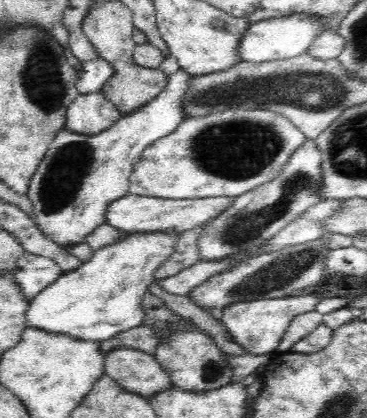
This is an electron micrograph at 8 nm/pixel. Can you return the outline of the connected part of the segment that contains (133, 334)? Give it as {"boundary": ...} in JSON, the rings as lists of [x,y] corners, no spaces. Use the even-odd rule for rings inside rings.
{"boundary":[[[141,324],[139,327],[120,333],[116,338],[102,341],[100,350],[102,350],[102,354],[105,357],[114,348],[134,348],[140,346],[142,351],[154,354],[159,343],[155,329],[149,327],[149,325]]]}

